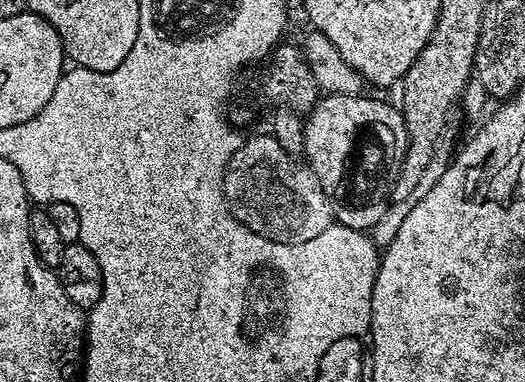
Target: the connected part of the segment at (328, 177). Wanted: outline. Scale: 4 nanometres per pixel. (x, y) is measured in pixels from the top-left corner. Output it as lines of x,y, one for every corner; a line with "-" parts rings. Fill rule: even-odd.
325,94
303,120
303,158
308,158
312,175
328,198
337,224
367,232
390,206
392,184
408,148
408,134
399,106
367,99
367,94

